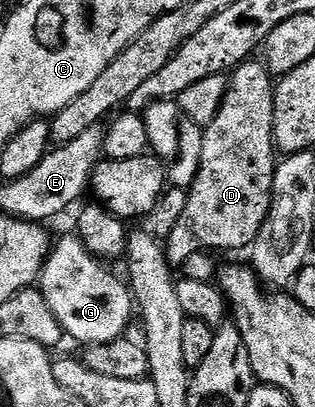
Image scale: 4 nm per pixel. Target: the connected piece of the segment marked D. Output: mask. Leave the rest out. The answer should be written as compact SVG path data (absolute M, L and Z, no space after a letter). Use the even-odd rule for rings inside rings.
M245 60L232 70L231 76L227 81L225 98L221 104L221 109L215 115L213 122L210 125L204 126L203 159L200 163L199 175L195 179L195 183L189 186L187 190L187 196L189 198L186 199L185 205L175 225L172 227L168 239L165 239L165 255L172 268L182 268L187 259L196 253L218 251L217 249L241 249L244 245L245 248L252 246L253 240L259 235L259 231L269 214L271 199L273 198L273 171L275 168L275 160L273 161L273 153L275 154L275 142L273 140L273 90L275 88L275 81L268 68L260 60L257 60L258 62L255 60Z

